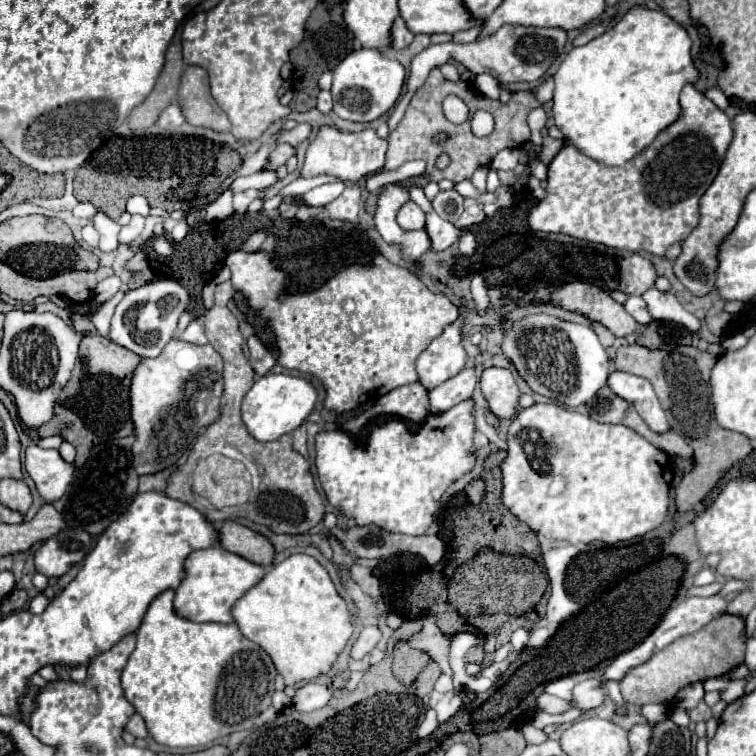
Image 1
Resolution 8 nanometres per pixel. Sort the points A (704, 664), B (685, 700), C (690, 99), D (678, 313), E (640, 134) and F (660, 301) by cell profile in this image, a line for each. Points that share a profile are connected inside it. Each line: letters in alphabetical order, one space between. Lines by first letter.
A
B
C
D F
E

